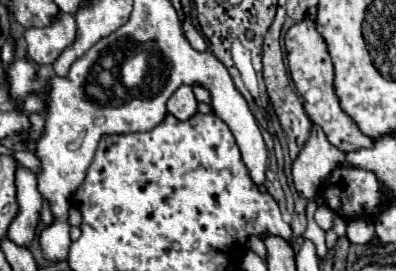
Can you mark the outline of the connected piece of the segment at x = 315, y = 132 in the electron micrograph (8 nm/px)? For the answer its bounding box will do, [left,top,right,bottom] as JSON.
[293,126,345,198]

